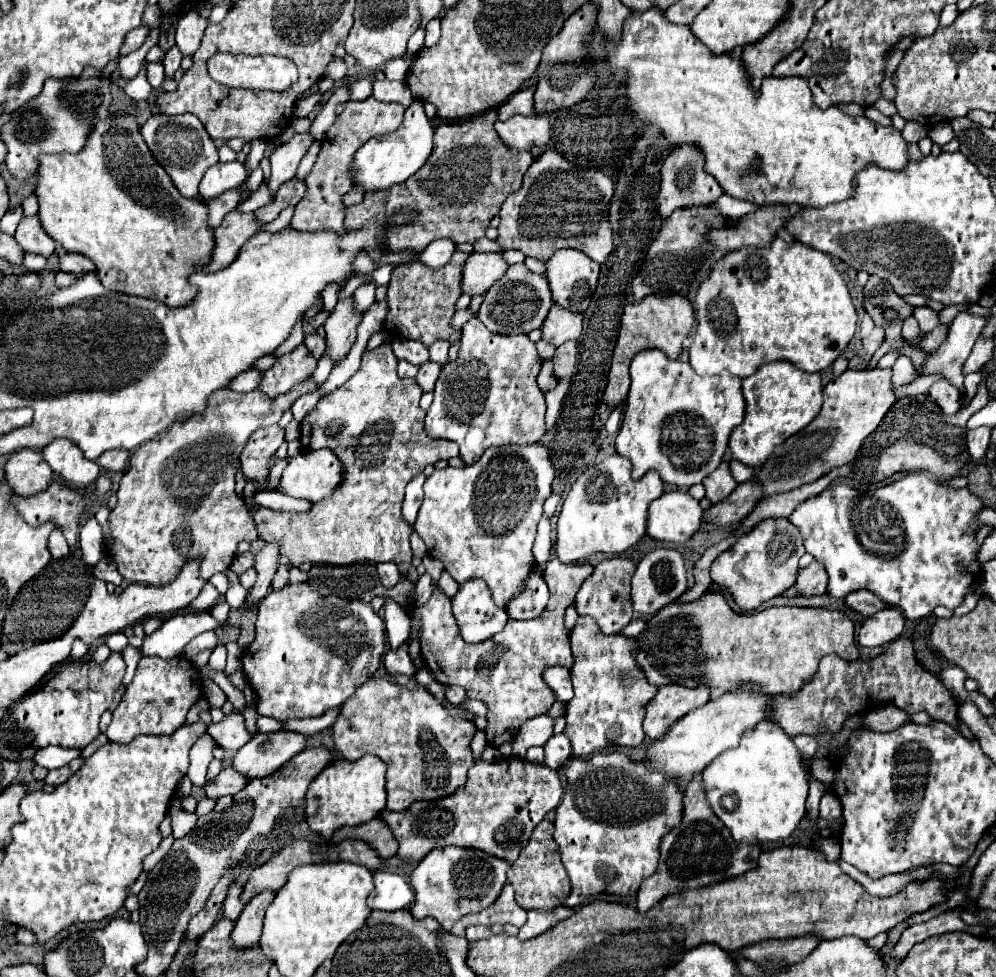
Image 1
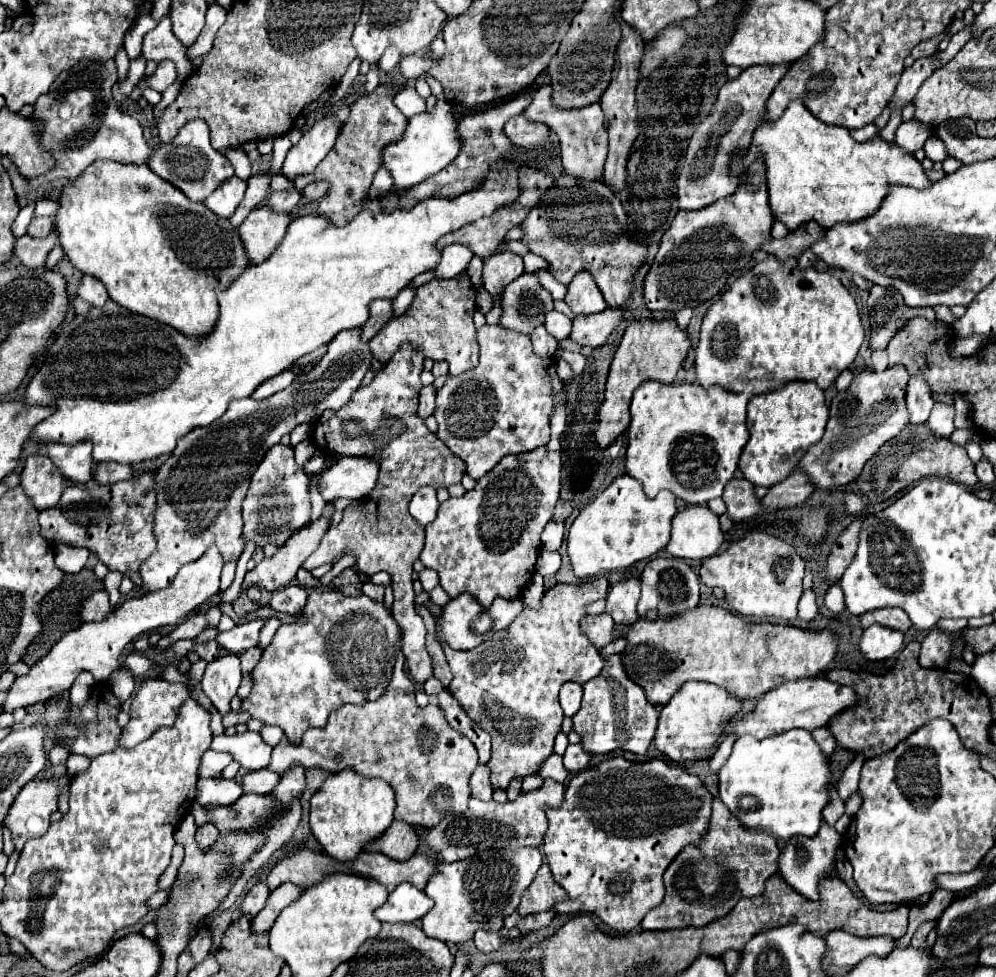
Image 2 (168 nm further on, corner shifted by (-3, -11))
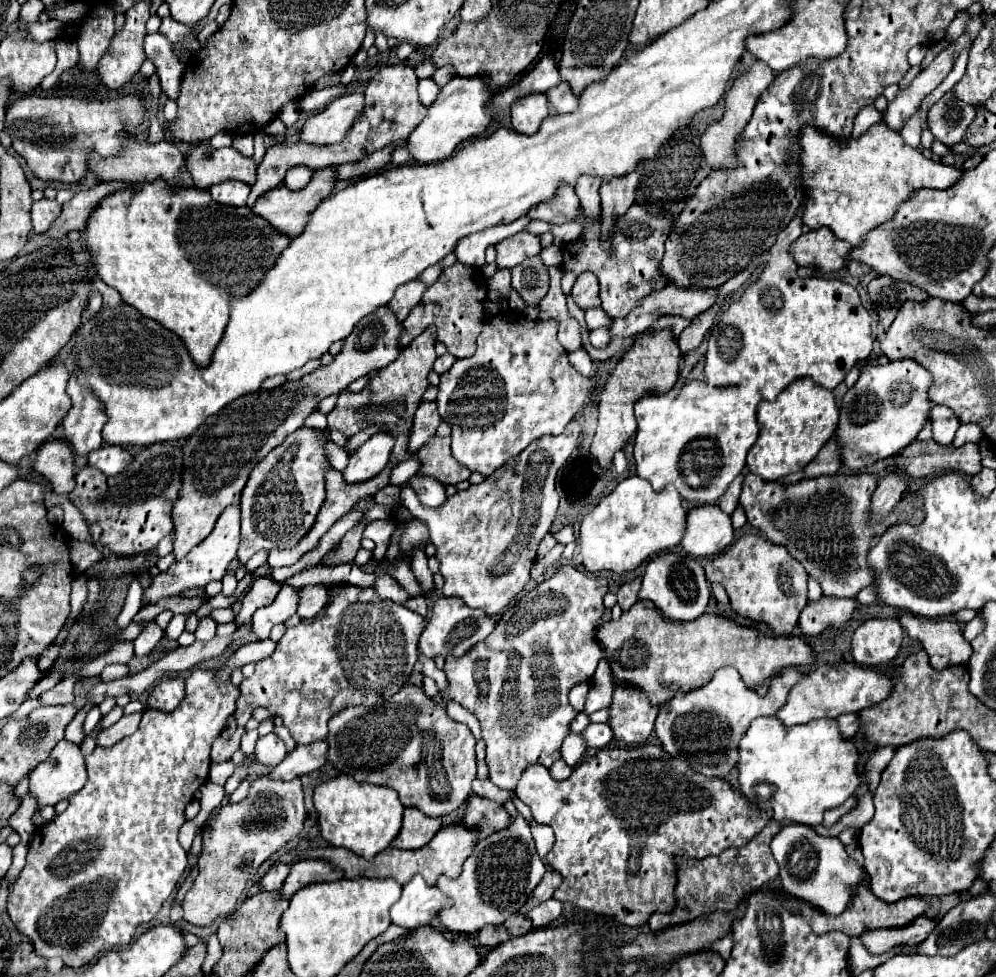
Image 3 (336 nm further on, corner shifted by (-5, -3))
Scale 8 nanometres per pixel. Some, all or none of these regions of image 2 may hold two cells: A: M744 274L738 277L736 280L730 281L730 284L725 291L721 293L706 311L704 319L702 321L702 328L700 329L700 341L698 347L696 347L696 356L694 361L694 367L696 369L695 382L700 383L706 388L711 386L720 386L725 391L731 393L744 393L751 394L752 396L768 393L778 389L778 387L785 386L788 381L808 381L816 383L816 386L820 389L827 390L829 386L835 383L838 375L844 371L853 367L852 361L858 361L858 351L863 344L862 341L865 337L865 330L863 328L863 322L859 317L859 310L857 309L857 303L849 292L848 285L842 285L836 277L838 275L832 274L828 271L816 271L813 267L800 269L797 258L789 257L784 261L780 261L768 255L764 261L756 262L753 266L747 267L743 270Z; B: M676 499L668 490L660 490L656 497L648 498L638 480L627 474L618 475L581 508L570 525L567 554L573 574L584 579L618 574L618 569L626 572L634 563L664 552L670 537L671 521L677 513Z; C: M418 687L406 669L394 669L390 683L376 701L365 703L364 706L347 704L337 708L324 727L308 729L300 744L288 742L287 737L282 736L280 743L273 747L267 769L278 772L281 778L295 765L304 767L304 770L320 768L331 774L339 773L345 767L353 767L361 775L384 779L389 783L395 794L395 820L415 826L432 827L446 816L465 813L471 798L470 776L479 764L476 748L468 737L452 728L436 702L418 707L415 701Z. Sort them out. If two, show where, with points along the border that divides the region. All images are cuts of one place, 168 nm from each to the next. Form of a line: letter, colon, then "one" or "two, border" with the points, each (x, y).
A: one
B: one
C: one

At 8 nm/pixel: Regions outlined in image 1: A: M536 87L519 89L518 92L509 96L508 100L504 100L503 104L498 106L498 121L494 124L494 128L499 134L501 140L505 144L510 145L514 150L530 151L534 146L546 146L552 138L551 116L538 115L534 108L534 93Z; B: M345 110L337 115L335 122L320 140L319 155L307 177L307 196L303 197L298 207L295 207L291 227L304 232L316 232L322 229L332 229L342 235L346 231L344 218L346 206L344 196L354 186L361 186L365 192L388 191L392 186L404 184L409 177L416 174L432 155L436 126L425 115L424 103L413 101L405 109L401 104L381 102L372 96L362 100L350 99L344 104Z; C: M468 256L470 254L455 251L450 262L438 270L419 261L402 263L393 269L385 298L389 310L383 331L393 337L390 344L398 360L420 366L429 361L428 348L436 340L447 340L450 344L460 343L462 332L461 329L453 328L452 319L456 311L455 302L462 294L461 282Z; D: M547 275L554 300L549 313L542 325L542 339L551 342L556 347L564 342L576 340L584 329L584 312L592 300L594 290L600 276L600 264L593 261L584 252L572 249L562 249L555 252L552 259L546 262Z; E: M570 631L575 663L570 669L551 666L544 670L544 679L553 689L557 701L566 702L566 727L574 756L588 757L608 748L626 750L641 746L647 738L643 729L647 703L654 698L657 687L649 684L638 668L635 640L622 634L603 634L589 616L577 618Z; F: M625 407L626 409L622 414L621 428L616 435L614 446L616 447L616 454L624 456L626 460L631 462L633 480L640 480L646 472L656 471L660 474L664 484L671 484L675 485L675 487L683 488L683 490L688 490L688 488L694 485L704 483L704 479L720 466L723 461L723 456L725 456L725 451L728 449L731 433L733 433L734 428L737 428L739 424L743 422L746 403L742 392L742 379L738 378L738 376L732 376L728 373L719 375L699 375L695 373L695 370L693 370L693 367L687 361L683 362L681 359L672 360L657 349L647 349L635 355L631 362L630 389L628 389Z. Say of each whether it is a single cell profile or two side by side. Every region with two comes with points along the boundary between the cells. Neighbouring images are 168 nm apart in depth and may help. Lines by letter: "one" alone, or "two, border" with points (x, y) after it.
A: two, border (536, 114), (515, 114), (507, 119), (498, 121)
B: two, border (406, 109), (395, 129), (373, 135), (354, 154), (351, 170), (354, 185)
C: two, border (393, 338), (399, 336), (406, 339), (419, 340), (427, 348)
D: two, border (554, 303), (558, 303), (571, 311), (581, 311), (583, 313)
E: two, border (570, 669), (573, 695), (568, 702)
F: one

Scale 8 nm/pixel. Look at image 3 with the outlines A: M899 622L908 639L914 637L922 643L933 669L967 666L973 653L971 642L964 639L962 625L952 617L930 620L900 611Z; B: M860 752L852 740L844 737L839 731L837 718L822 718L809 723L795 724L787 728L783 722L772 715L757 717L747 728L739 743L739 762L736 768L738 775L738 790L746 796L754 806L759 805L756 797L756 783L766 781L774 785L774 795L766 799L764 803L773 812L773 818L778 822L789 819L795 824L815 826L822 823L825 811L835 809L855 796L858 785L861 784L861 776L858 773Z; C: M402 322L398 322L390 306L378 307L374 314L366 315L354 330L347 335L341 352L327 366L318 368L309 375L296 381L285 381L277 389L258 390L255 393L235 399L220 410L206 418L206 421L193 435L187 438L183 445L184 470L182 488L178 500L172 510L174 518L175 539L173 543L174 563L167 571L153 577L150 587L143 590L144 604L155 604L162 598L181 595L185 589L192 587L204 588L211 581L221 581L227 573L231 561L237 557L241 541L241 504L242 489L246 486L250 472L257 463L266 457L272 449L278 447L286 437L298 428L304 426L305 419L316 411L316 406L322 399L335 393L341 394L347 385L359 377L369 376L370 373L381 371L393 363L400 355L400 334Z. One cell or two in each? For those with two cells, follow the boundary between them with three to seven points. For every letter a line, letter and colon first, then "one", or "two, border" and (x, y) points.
A: one
B: one
C: two, border (238, 503), (231, 503), (218, 516), (207, 536), (182, 558), (175, 560)

